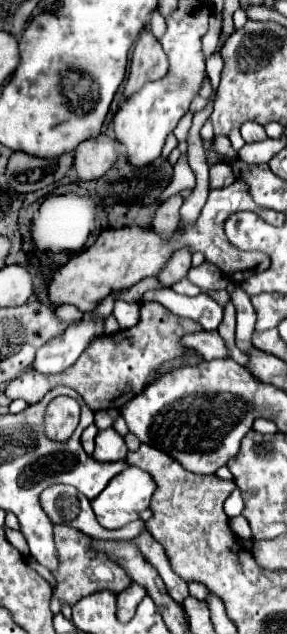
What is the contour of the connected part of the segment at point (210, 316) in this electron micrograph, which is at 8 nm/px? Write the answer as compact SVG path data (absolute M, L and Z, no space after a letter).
M150 290L144 294L142 300L154 300L160 302L164 308L168 308L176 316L190 318L198 324L202 324L204 330L216 330L220 326L220 304L214 302L208 294L198 294L194 298L176 294L174 290Z

